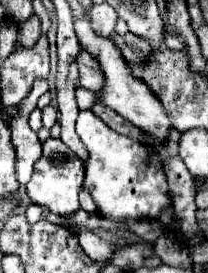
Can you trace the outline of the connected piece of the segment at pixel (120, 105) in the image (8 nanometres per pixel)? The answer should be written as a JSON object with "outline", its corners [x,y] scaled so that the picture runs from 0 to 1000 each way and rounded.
{"outline":[[[389,62],[361,77],[361,114],[370,114],[370,136],[380,136],[380,158],[399,179],[418,179],[476,231],[486,231],[486,253],[505,267],[505,319],[495,333],[466,348],[466,363],[534,392],[543,407],[563,407],[582,429],[601,429],[620,451],[639,451],[659,473],[697,480],[697,487],[726,487],[745,495],[764,516],[803,516],[813,502],[813,480],[832,473],[832,458],[813,451],[813,429],[793,421],[793,399],[774,392],[774,370],[736,348],[736,333],[716,333],[716,319],[678,297],[678,289],[649,289],[630,267],[620,267],[620,245],[611,245],[611,223],[591,216],[582,187],[524,150],[524,143],[495,143],[476,128],[457,128],[457,114],[438,106],[428,92],[428,62]]]}

